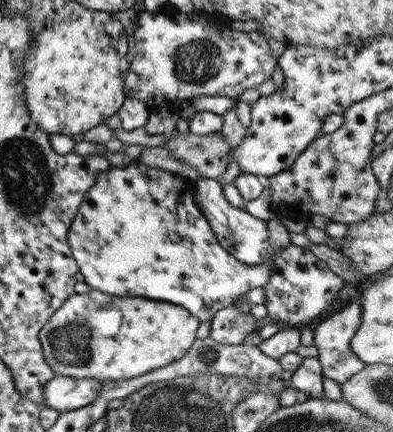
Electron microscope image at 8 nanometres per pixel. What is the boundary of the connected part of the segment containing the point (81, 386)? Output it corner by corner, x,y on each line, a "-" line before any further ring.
54,375
48,384
44,384
43,406
60,414
82,408
95,399
102,385
92,378
74,379

